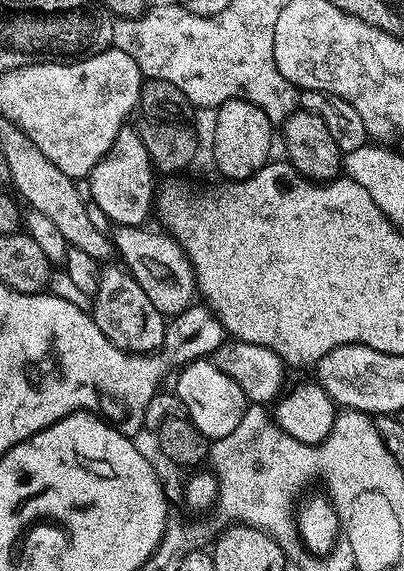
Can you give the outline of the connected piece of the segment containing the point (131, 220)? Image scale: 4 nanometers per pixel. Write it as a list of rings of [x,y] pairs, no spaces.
[[[125,125],[117,133],[111,148],[97,161],[89,176],[90,202],[97,208],[98,214],[112,219],[113,224],[120,227],[143,227],[147,222],[147,214],[152,214],[153,204],[157,199],[156,172],[151,165],[151,158],[141,145],[141,137],[134,126]]]

